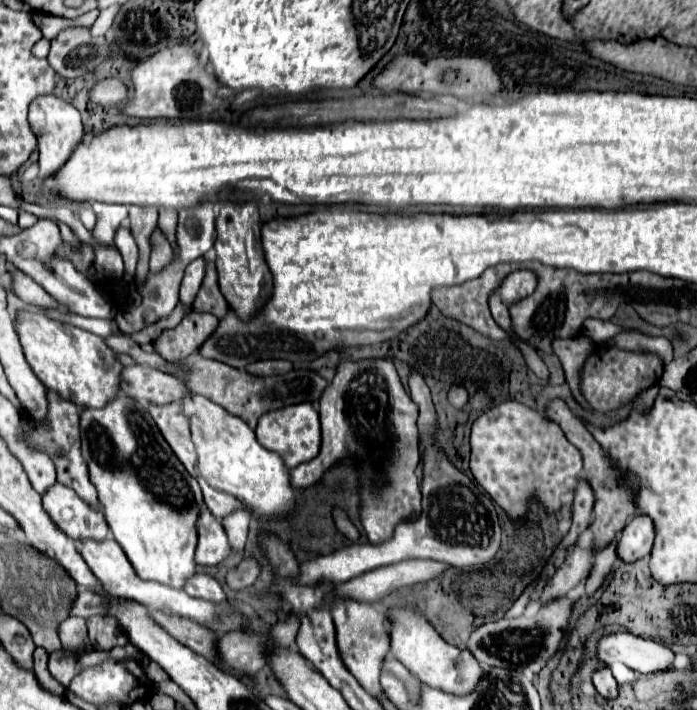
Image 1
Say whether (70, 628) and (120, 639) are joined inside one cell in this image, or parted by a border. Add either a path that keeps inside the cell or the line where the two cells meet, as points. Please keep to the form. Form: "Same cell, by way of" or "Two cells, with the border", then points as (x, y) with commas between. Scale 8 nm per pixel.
Two cells, with the border (86, 620), (86, 624), (88, 627), (88, 636), (91, 640), (92, 646), (94, 647), (94, 650)

